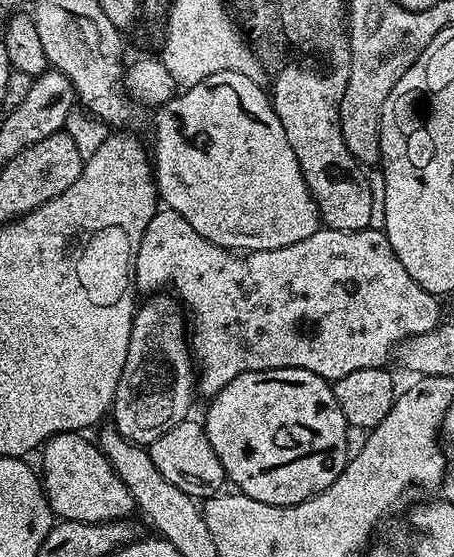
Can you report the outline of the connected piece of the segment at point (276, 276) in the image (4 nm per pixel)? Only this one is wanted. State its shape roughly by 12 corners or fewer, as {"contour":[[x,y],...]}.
{"contour":[[156,210],[135,285],[172,283],[197,391],[334,381],[429,330],[382,230],[236,253]]}

